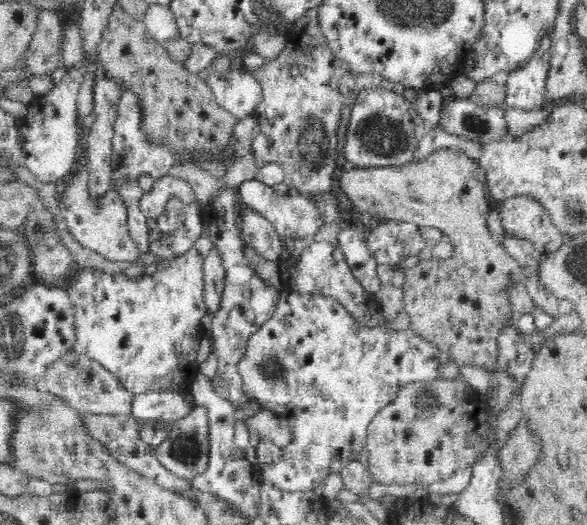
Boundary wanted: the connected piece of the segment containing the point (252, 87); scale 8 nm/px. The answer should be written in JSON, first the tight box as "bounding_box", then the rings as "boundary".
{"bounding_box":[207,66,262,119],"boundary":[[[245,66],[215,71],[207,80],[216,102],[237,119],[256,114],[262,102],[260,81]]]}

